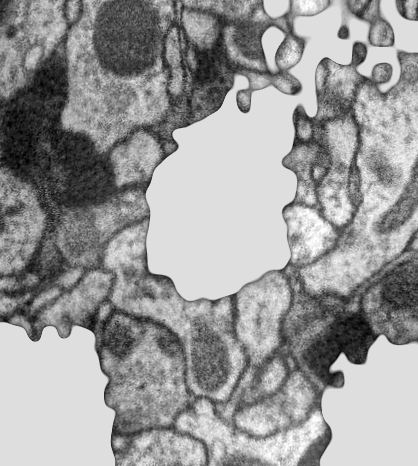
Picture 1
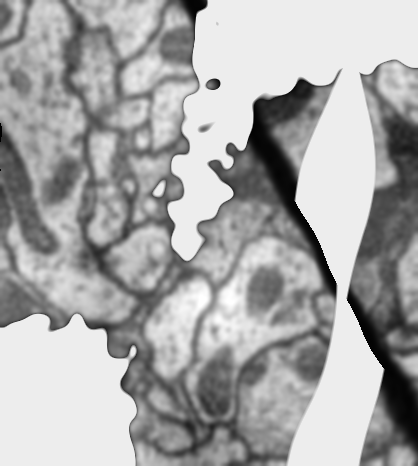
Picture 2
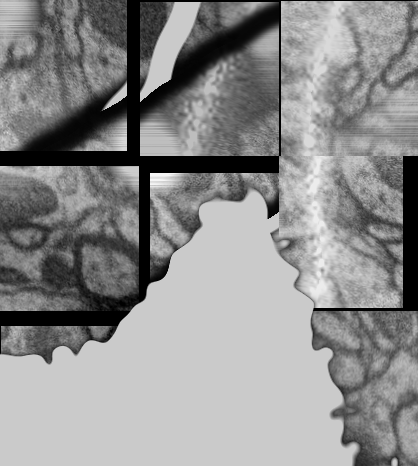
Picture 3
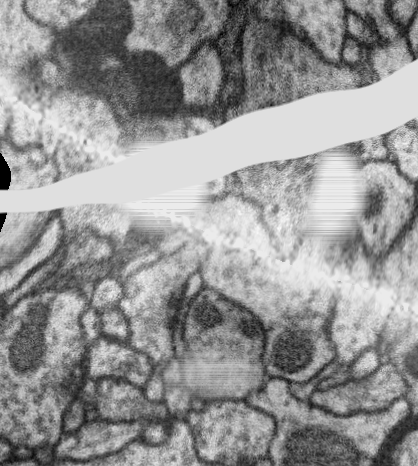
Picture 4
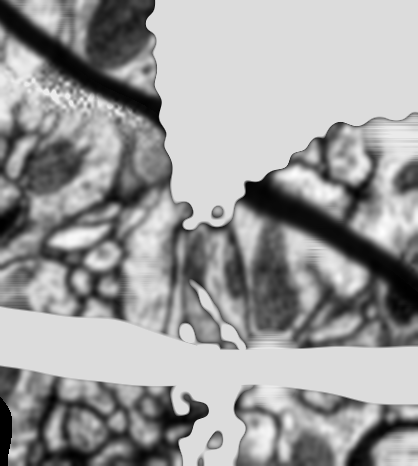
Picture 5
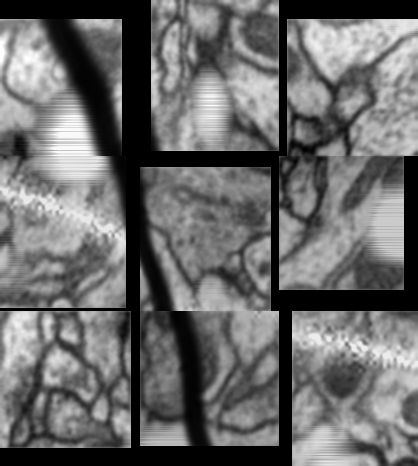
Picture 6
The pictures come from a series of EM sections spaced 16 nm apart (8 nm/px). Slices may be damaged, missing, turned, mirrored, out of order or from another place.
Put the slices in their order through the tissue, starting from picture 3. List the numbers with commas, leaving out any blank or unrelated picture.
3, 5, 2, 1, 6, 4

